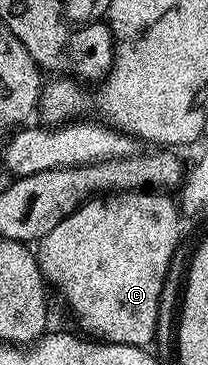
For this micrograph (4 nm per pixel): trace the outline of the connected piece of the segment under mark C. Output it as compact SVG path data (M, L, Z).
M146 189L144 191L102 193L96 197L90 197L81 204L79 209L75 209L75 213L71 213L71 217L59 221L59 225L55 225L55 229L51 229L51 233L47 233L40 239L35 254L37 264L41 267L41 275L50 288L58 287L61 290L61 295L65 298L66 305L73 310L73 315L77 318L78 325L82 327L80 330L86 336L106 343L118 343L119 345L144 348L148 348L150 346L149 342L156 337L157 314L161 311L161 290L165 287L165 278L169 275L169 266L173 263L173 254L176 253L177 246L181 243L181 219L183 220L178 204L174 200L172 203L165 195L168 194L162 193L157 189Z

